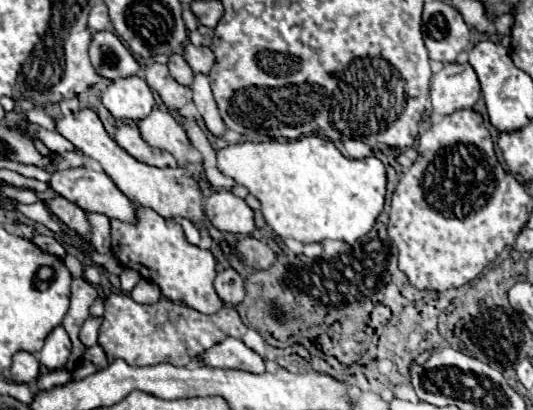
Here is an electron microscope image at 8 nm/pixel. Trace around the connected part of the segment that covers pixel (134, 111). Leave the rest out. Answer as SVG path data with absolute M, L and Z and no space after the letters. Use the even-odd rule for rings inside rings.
M132 75L112 81L102 95L102 103L114 117L138 121L148 117L148 113L152 111L154 95L142 77Z

